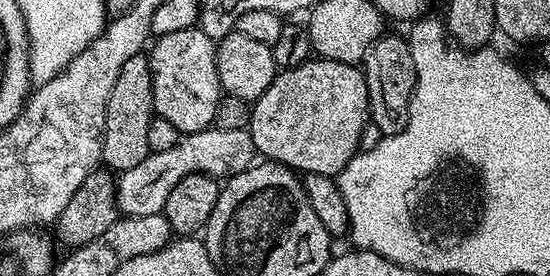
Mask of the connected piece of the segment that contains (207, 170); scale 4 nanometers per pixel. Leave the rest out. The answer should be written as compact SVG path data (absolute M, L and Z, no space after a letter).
M211 126L207 131L199 131L193 135L184 135L174 149L166 149L163 153L149 153L134 169L119 172L116 179L116 205L121 216L125 215L158 215L163 212L170 191L184 177L190 174L206 174L213 177L231 177L242 173L247 167L253 166L258 152L252 135L247 129L218 129Z

